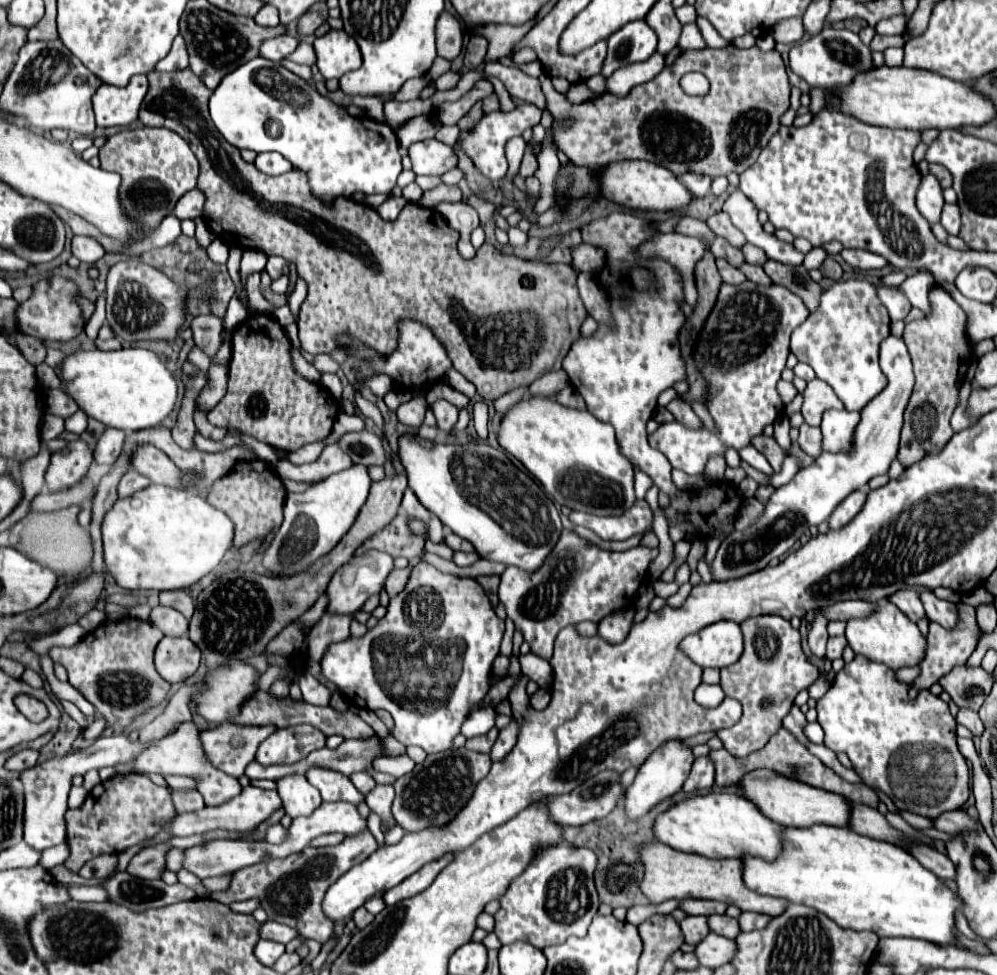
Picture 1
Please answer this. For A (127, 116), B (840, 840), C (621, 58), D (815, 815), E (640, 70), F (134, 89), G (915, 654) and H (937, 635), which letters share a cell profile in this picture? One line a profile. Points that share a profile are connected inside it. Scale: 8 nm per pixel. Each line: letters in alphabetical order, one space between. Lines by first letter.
A F
B
C
D
E
G
H

